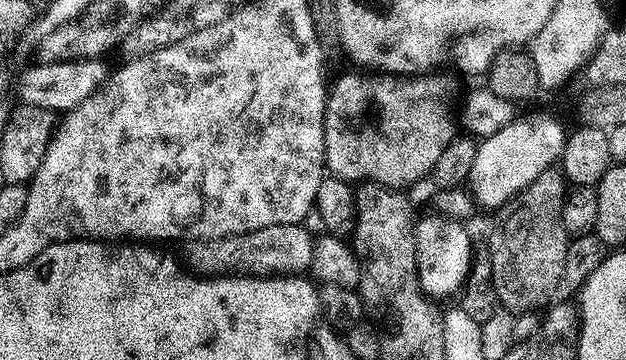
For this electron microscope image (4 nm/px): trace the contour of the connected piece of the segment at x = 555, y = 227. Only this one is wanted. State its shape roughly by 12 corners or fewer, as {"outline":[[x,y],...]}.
{"outline":[[556,166],[512,197],[488,236],[513,314],[556,295],[570,239]]}

